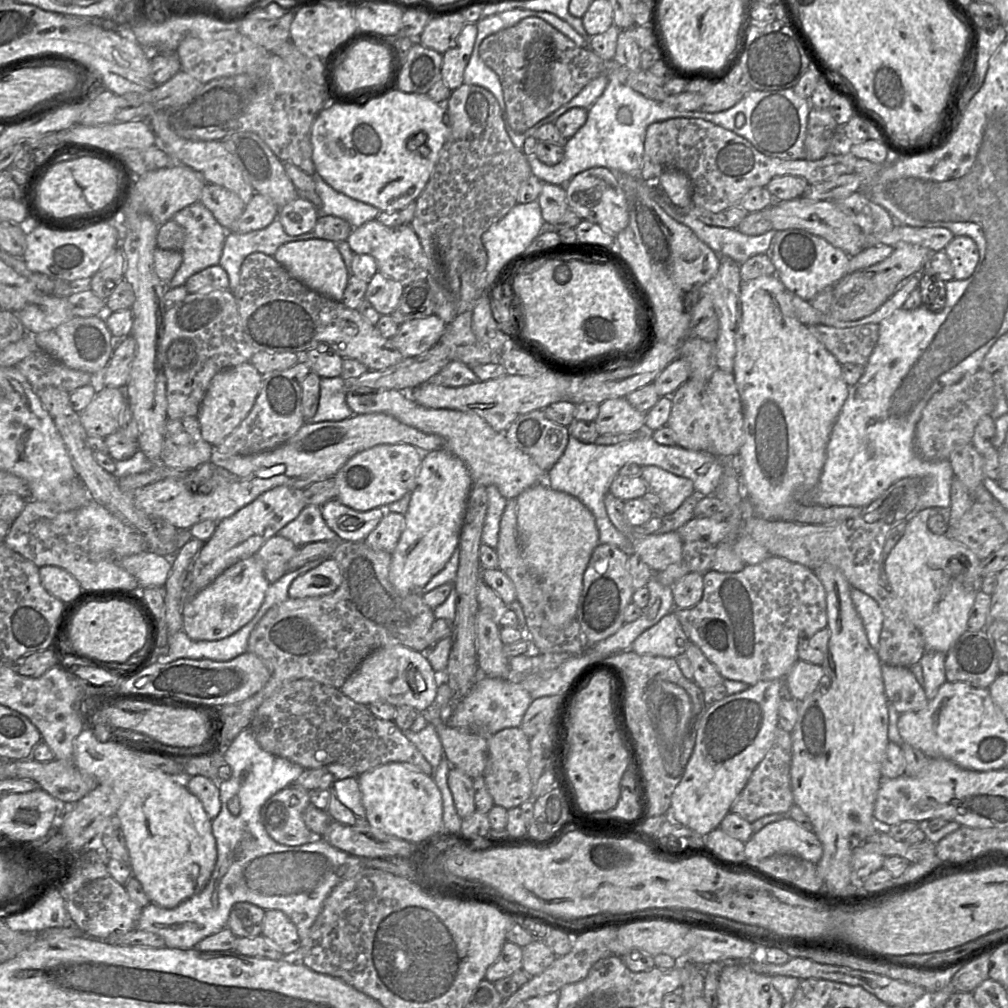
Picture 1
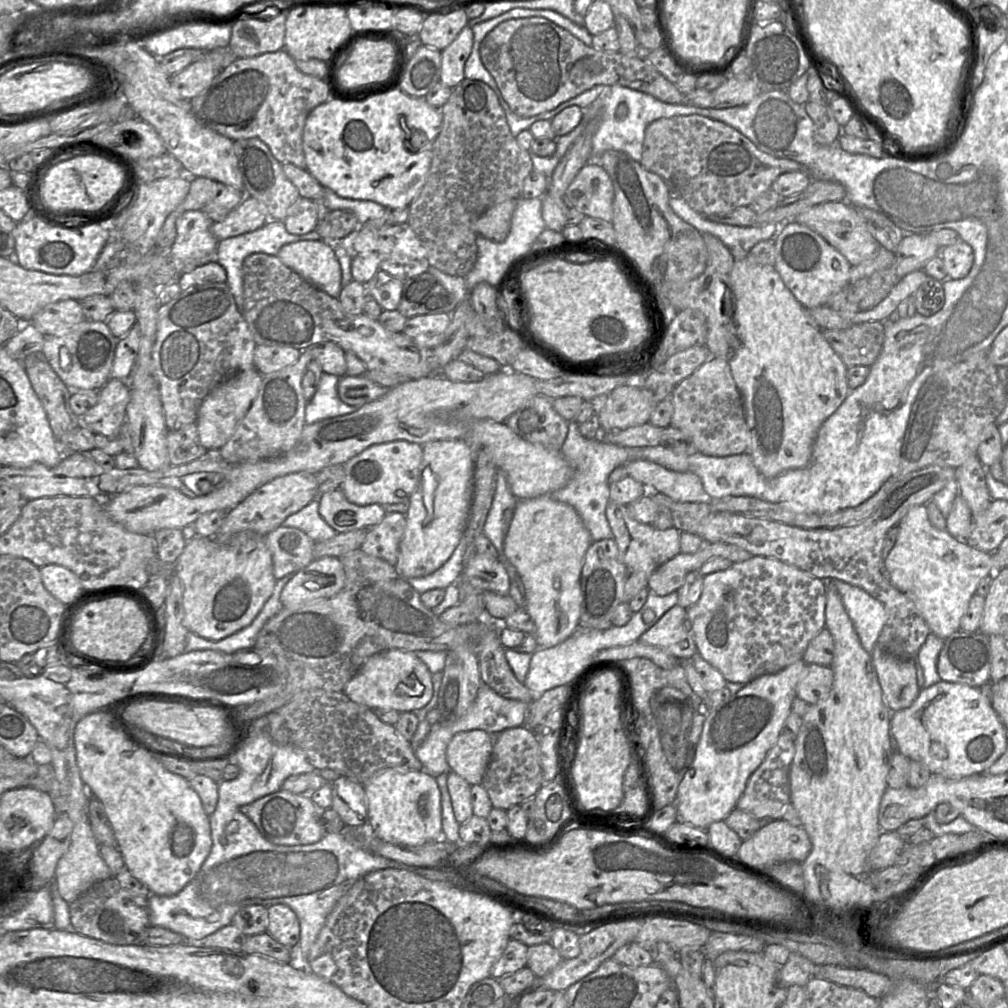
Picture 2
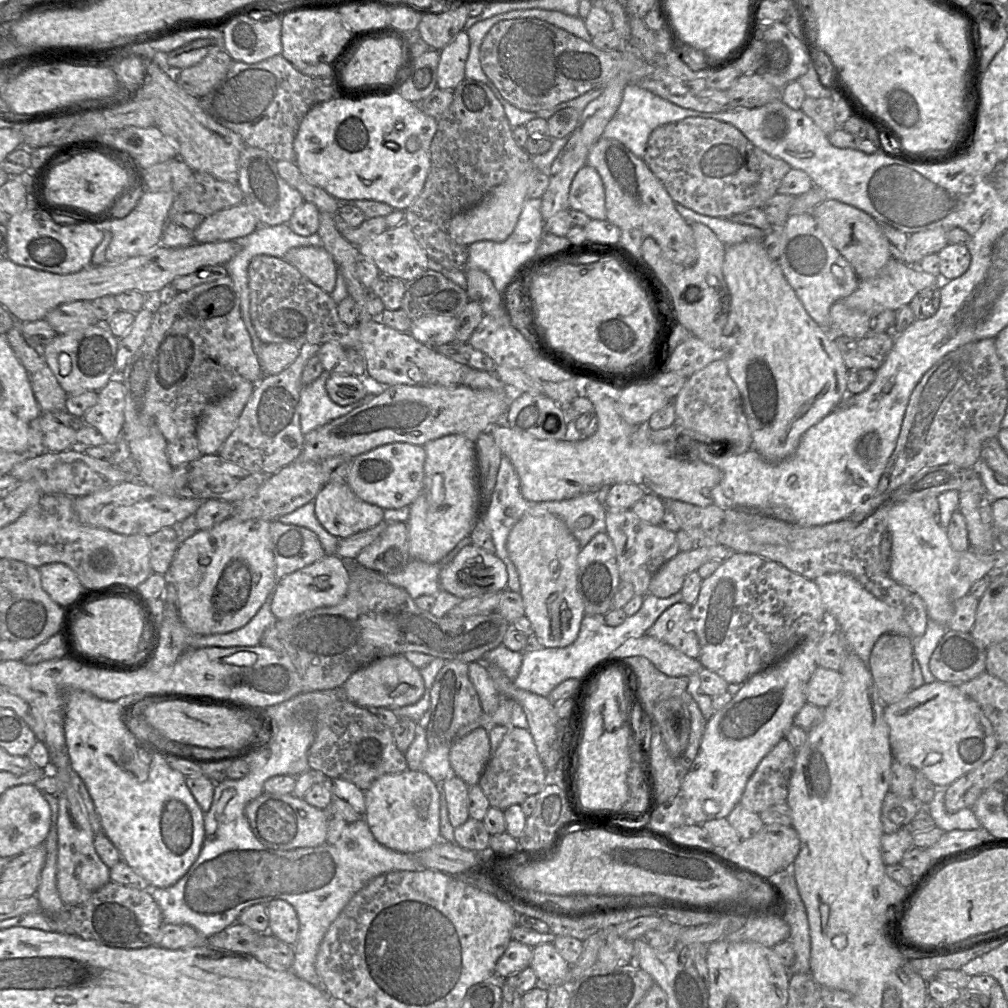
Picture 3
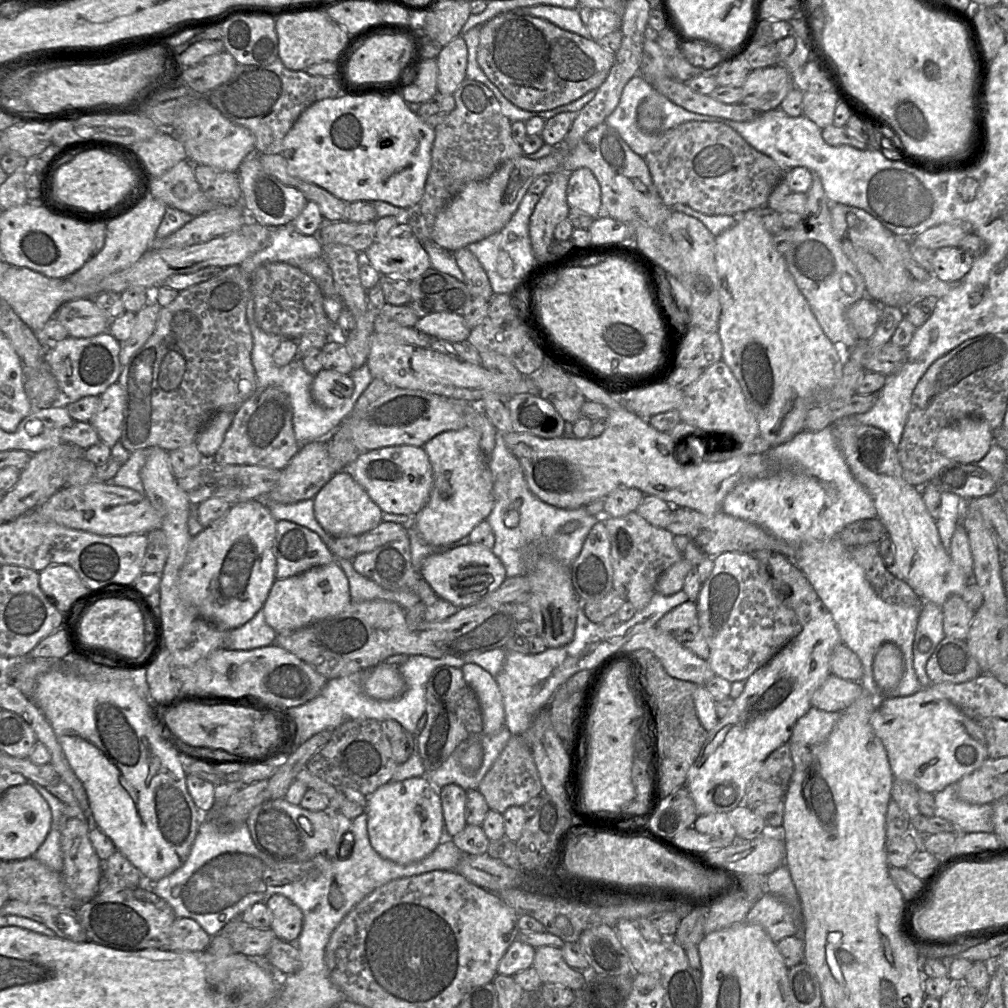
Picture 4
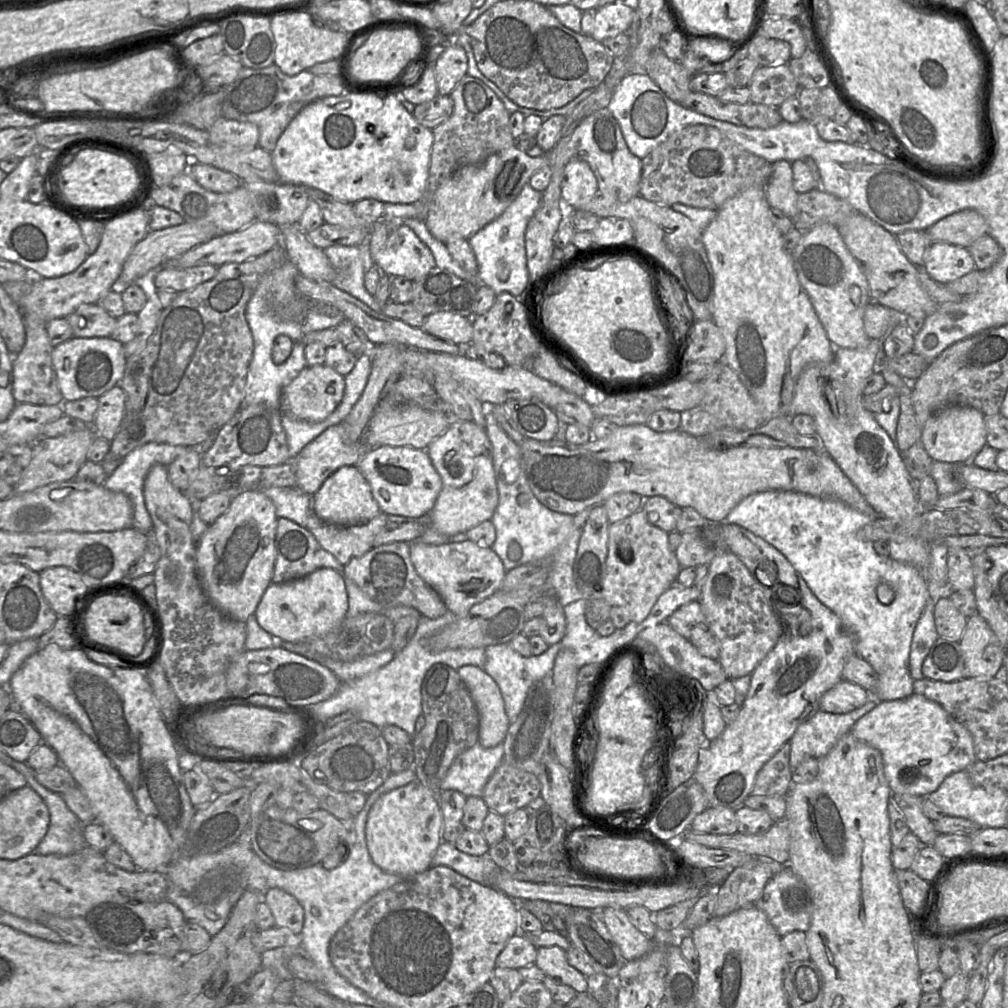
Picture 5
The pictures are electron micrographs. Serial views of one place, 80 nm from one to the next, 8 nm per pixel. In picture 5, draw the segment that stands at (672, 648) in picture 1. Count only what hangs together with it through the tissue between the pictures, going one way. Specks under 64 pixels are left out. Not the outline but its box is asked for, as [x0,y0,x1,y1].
[666,600,720,659]

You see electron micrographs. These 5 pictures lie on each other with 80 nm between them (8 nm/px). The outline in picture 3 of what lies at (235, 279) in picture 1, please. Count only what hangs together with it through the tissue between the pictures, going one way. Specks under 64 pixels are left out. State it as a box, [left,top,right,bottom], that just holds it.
[225,224,323,356]

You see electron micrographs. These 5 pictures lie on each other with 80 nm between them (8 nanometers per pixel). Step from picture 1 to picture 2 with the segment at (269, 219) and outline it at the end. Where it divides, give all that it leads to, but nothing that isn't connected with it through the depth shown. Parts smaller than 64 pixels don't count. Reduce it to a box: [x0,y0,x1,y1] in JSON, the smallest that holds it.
[211,196,269,241]

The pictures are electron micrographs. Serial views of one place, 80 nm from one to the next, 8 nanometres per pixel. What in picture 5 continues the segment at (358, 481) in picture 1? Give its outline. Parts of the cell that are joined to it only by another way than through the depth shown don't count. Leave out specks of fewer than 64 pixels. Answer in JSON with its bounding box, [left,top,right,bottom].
[357,445,443,522]

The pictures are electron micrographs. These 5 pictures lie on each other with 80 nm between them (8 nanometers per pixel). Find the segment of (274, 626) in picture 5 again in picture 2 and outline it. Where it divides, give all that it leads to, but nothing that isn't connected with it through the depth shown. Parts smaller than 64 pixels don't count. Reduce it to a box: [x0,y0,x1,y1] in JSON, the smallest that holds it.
[283,557,345,607]

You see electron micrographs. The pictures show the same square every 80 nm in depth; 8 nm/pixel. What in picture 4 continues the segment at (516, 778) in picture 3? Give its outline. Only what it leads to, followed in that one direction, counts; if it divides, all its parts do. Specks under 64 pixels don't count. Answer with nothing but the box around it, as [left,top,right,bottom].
[478,735,543,814]

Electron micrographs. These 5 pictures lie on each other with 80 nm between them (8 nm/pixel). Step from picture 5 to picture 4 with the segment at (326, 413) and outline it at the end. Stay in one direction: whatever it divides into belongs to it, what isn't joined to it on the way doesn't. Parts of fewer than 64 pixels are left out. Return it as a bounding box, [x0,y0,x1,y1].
[311,369,354,408]

